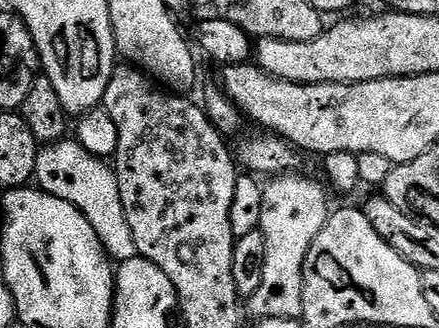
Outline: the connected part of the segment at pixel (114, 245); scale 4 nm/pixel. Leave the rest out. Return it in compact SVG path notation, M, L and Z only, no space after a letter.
M76 138L56 140L53 144L38 147L33 180L42 192L51 194L55 198L63 198L63 202L71 202L71 206L75 206L75 210L79 210L79 214L83 214L83 218L91 222L95 234L99 234L101 245L104 246L110 261L135 260L138 259L137 247L135 238L131 238L131 226L127 226L127 214L123 214L123 198L119 198L117 174L110 165L108 168L105 164L108 163L102 157L93 156L87 150L83 150L83 146Z

